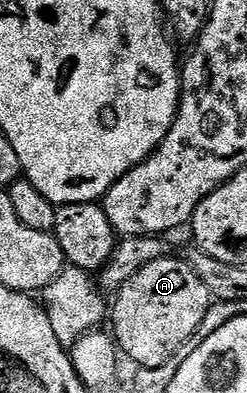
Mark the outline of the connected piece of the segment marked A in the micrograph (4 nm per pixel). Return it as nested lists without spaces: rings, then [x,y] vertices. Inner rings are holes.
[[[163,257],[140,269],[112,299],[112,338],[121,354],[139,368],[164,365],[200,328],[212,304],[204,281],[196,277],[189,262]]]

